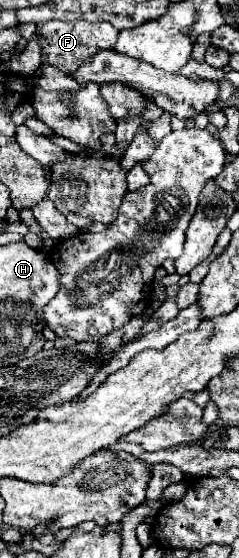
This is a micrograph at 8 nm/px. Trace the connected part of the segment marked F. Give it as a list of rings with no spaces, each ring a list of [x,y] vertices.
[[[50,20],[50,22],[40,22],[38,32],[44,36],[44,40],[42,40],[42,60],[56,66],[58,70],[62,70],[66,74],[74,72],[82,62],[92,60],[92,56],[98,50],[112,48],[116,44],[116,36],[118,36],[118,30],[114,26],[110,26],[108,22],[88,24],[88,22]]]

